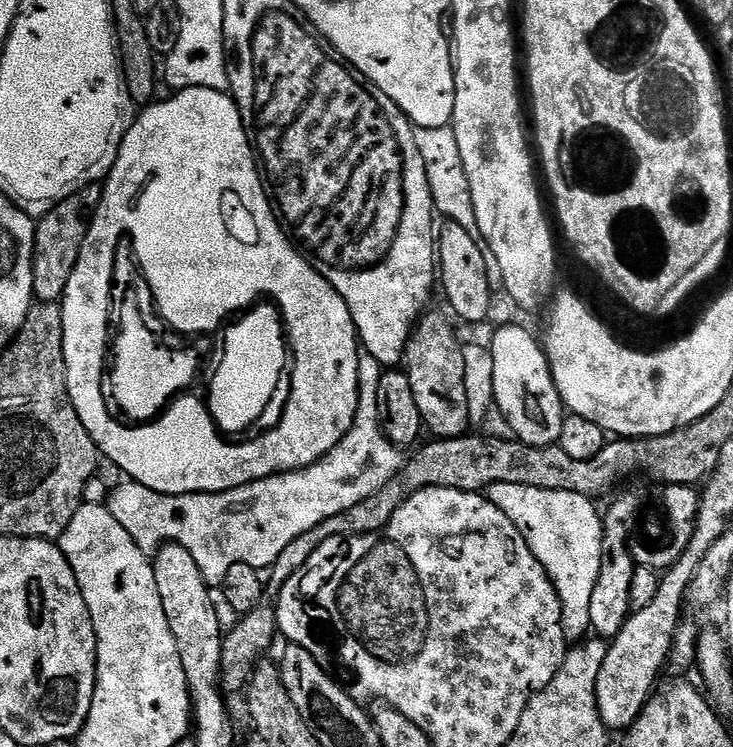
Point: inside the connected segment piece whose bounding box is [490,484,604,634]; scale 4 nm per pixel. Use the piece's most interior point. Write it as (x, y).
(573, 566)

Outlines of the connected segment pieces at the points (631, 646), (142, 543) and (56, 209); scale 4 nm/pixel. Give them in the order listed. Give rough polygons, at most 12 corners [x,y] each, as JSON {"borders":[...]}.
{"borders":[[[676,572],[615,633],[596,682],[604,727],[631,728],[690,592]],[[123,482],[106,500],[146,553],[180,544],[209,586],[265,570],[293,547],[256,488],[236,516],[214,492],[167,496]],[[99,183],[49,207],[36,226],[34,296],[63,297]]]}

